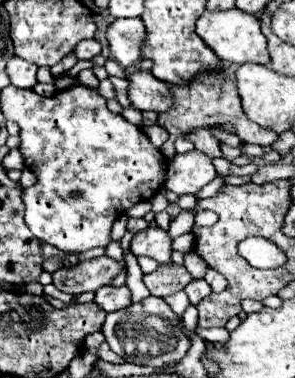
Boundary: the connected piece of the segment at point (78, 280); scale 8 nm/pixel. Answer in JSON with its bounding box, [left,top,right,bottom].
[53,256,121,296]

